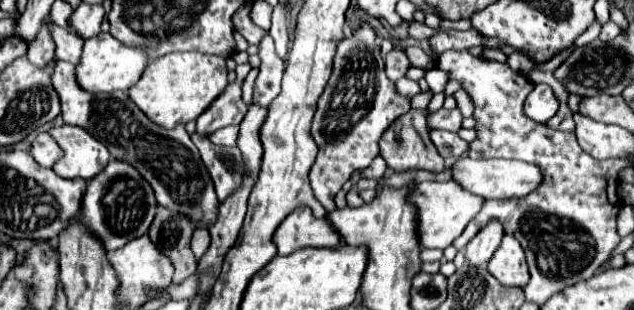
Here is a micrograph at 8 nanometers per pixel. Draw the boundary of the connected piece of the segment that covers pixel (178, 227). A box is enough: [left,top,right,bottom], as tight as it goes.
[148,206,196,284]

